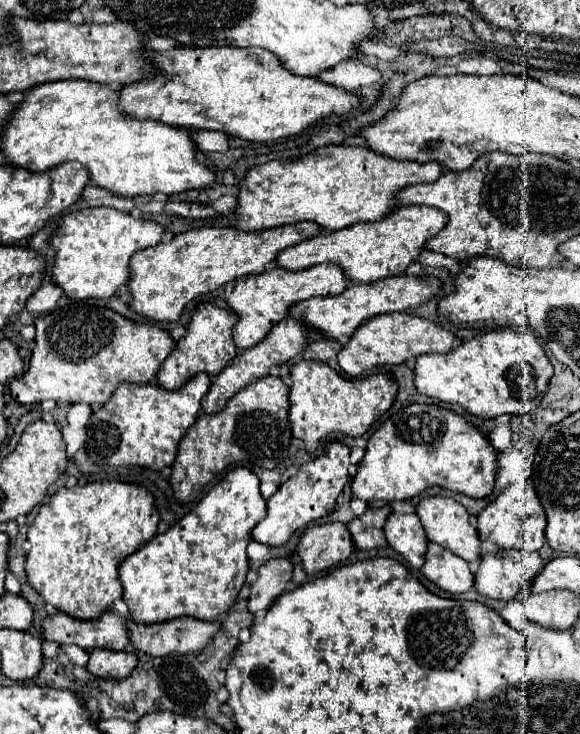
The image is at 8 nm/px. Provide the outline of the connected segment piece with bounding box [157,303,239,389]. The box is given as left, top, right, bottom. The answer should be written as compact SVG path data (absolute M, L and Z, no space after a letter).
M213 303L201 305L195 313L193 319L187 327L187 335L177 341L177 349L163 361L159 375L157 375L157 385L163 389L179 389L183 387L191 377L197 373L209 373L209 375L219 375L237 355L237 347L233 341L233 325L237 323L237 315L233 311L221 309Z

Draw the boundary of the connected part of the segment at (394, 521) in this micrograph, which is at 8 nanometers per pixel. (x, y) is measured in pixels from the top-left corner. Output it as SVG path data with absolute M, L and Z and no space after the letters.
M391 513L385 523L387 543L413 567L421 569L427 551L427 535L415 513Z

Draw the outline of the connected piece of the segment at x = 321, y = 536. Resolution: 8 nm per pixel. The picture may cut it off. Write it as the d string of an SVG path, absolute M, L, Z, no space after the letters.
M325 523L309 527L301 535L297 555L307 575L317 575L341 565L353 549L355 545L345 523Z

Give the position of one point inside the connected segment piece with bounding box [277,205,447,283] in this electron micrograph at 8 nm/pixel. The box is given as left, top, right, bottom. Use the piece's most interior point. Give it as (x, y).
(367, 252)

